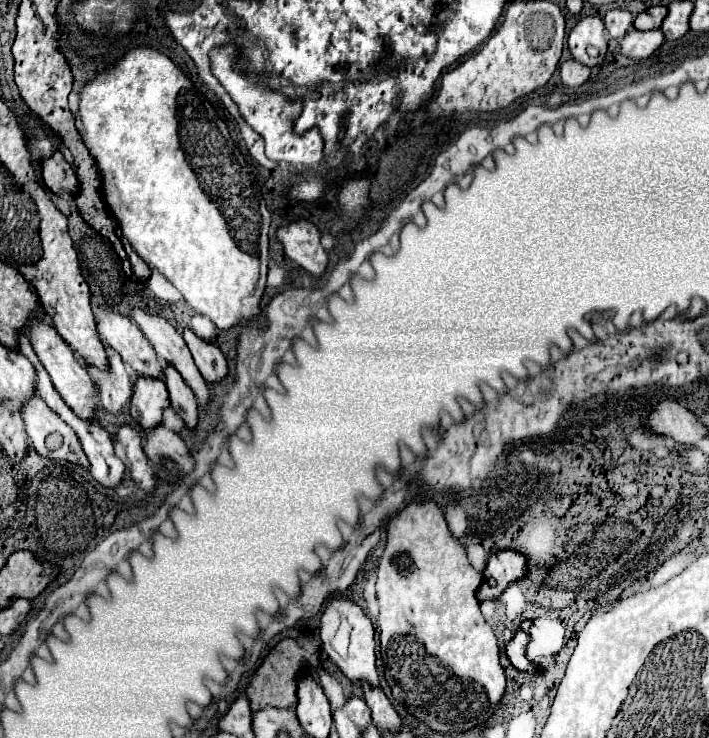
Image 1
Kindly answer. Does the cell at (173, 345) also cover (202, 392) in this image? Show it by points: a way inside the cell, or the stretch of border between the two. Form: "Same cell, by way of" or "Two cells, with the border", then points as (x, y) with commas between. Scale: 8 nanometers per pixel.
Same cell, by way of (185, 369)

